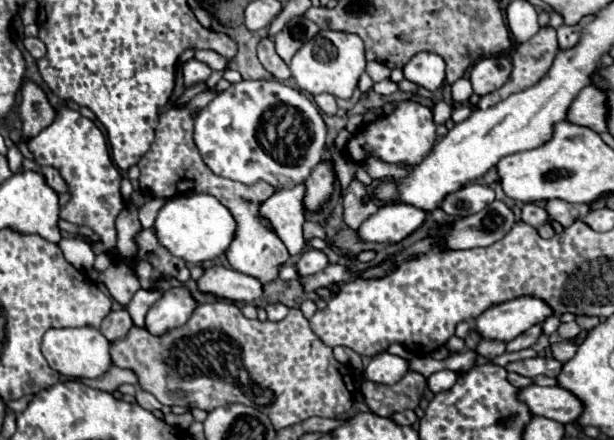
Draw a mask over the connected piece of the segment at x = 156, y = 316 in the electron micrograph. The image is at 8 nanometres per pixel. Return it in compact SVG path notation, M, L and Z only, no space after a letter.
M172 288L164 292L164 296L148 310L144 328L152 336L164 336L166 332L186 324L194 308L196 302L186 288Z

